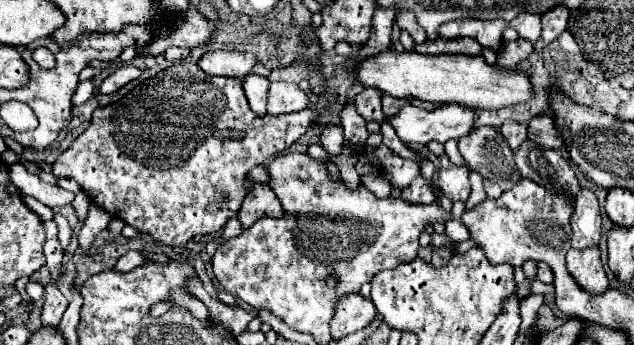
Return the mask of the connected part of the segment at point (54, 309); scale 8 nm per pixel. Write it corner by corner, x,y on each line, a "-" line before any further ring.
52,273
52,281
44,287
46,289
46,303
42,309
42,325
44,327
58,327
58,323
68,307
68,299
54,285
58,279
60,279
58,273

